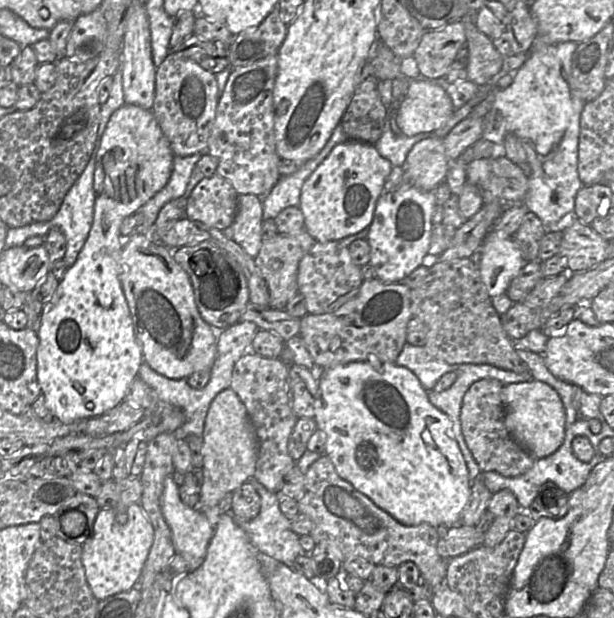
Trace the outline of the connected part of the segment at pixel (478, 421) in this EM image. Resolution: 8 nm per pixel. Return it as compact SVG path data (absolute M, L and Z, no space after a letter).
M483 379L470 386L461 406L461 428L466 445L481 472L497 472L504 477L517 477L527 472L535 458L510 435L505 425L505 408L501 398L504 385L496 379Z

